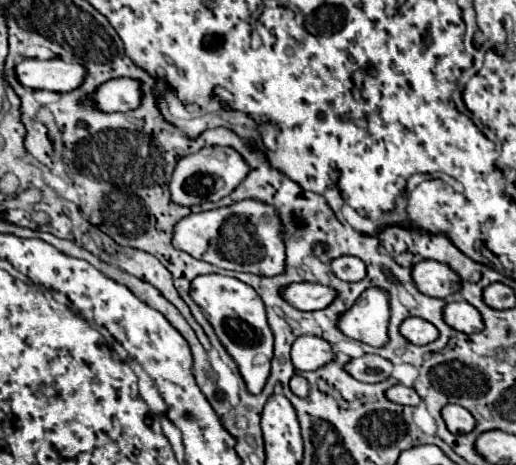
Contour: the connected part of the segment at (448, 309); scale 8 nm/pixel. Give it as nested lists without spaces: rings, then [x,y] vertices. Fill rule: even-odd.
[[[452,301],[444,307],[444,319],[450,327],[462,333],[480,333],[484,329],[484,319],[476,307],[464,301]]]

